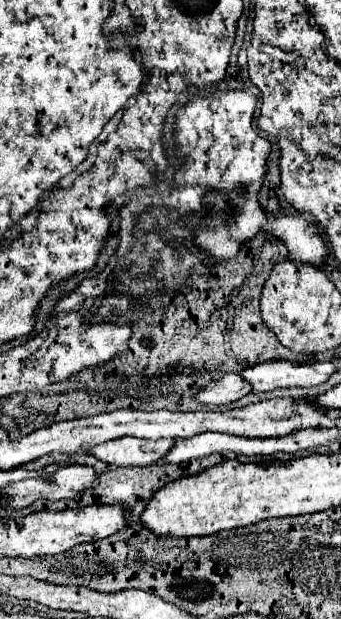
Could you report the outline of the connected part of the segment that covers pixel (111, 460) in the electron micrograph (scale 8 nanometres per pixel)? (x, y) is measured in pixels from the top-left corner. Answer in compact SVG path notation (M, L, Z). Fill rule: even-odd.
M120 437L104 445L96 445L92 449L92 455L112 467L146 467L160 463L162 457L166 457L172 447L174 447L172 439Z

